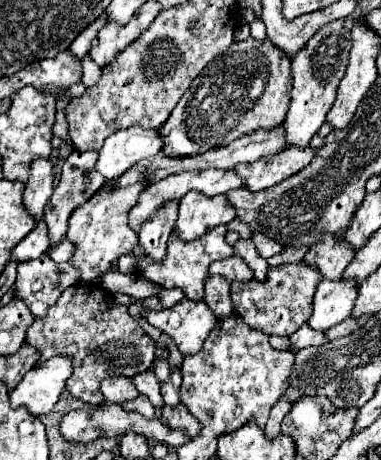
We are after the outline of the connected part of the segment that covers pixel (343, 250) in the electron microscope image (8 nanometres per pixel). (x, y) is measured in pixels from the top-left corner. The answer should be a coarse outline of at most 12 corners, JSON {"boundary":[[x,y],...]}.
{"boundary":[[345,240],[315,244],[303,262],[339,280],[355,250]]}

